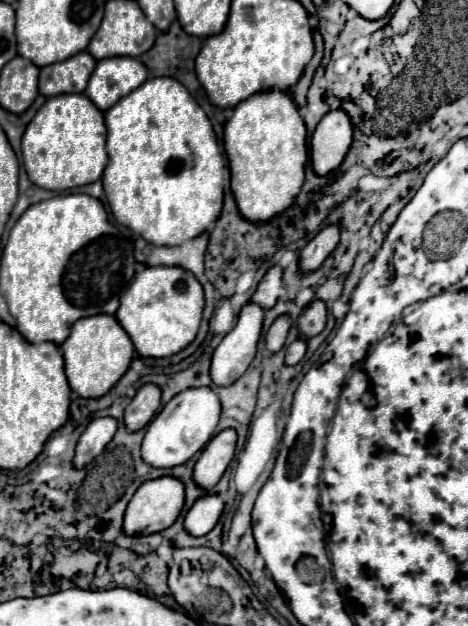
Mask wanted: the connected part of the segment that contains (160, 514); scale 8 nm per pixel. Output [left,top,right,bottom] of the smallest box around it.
[123,475,185,535]

